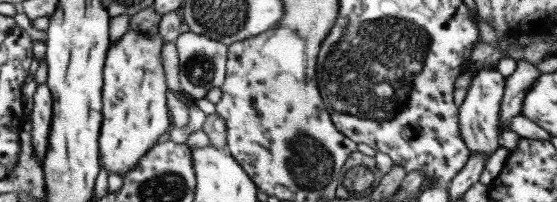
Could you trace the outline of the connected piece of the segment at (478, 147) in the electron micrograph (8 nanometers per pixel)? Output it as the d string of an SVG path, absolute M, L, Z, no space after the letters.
M496 66L473 70L472 82L466 97L459 107L458 125L470 154L490 154L500 148L498 124L500 124L500 104L504 95L505 77Z

